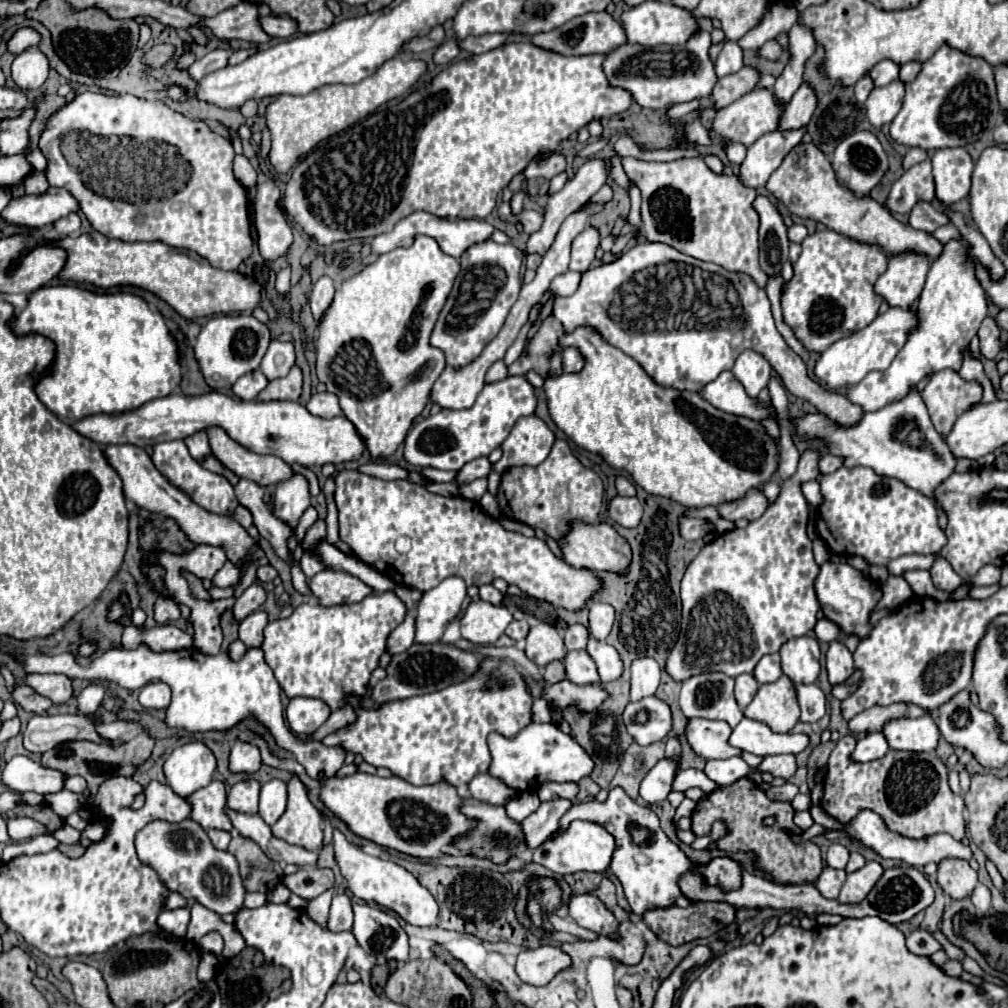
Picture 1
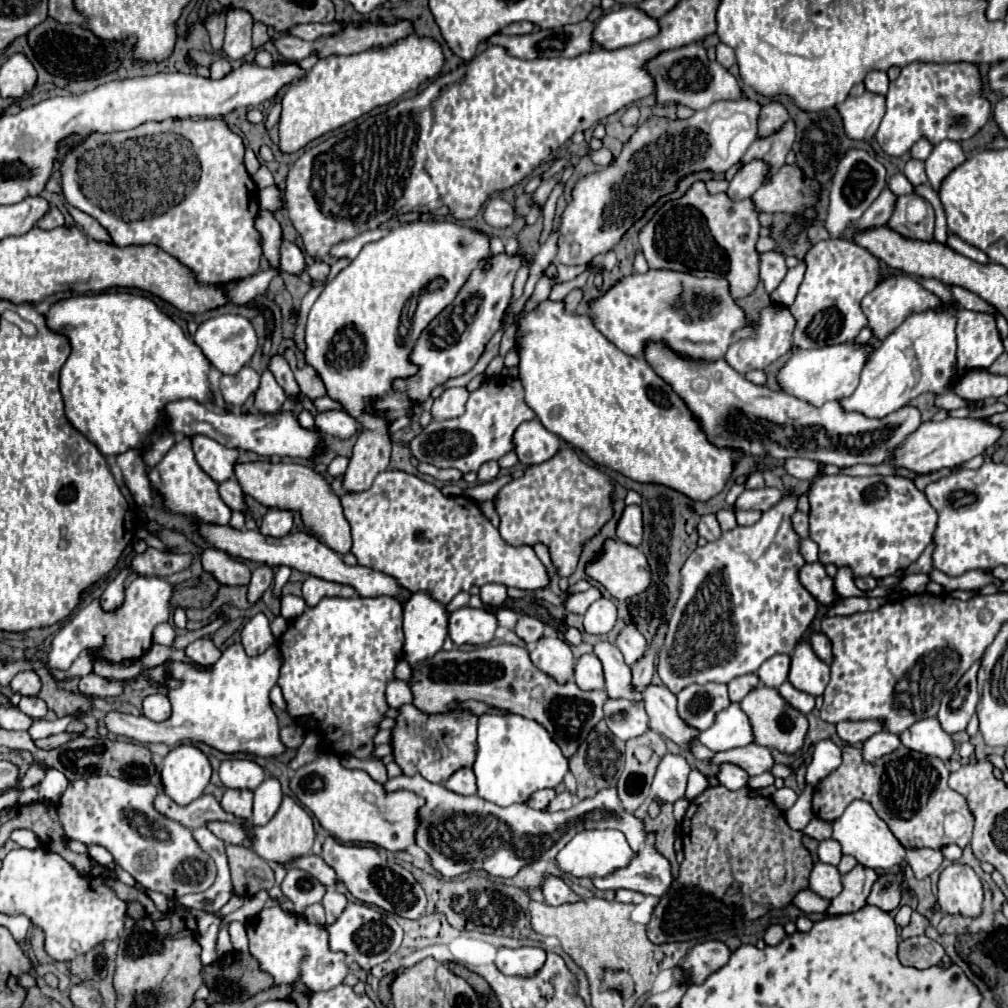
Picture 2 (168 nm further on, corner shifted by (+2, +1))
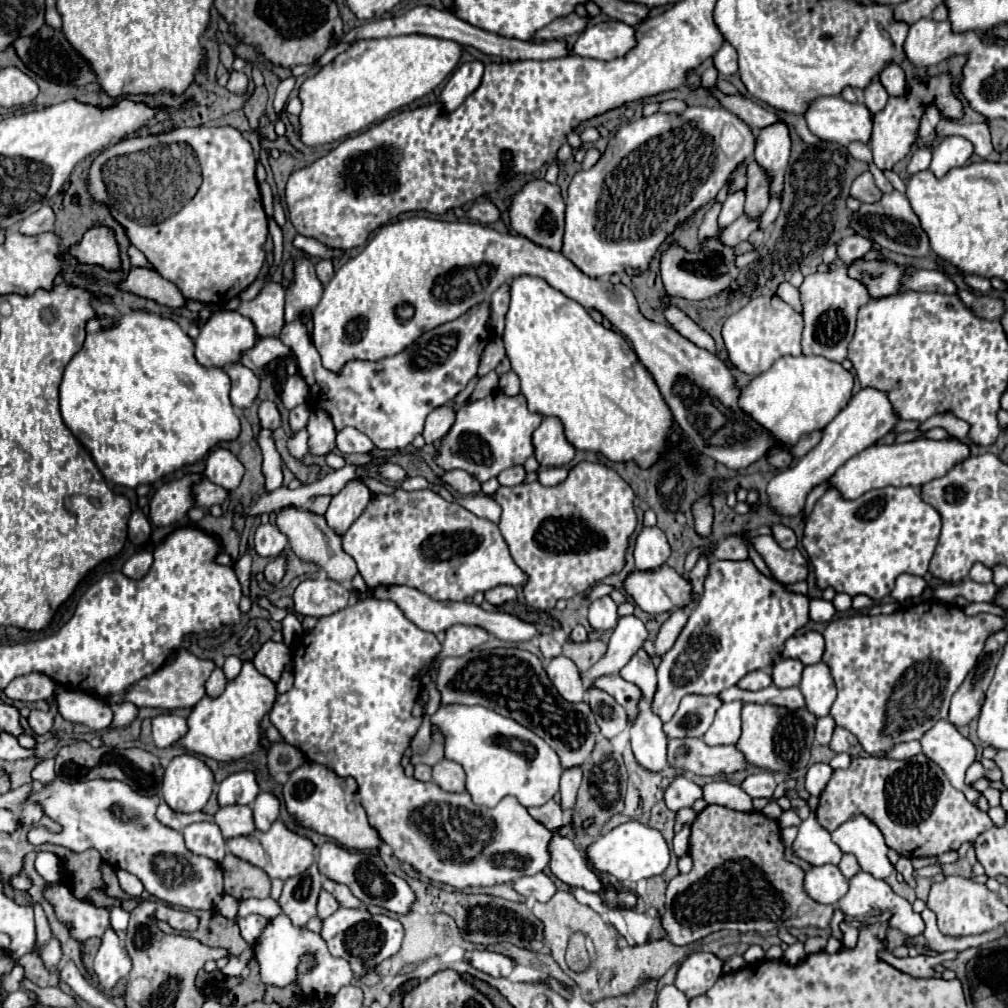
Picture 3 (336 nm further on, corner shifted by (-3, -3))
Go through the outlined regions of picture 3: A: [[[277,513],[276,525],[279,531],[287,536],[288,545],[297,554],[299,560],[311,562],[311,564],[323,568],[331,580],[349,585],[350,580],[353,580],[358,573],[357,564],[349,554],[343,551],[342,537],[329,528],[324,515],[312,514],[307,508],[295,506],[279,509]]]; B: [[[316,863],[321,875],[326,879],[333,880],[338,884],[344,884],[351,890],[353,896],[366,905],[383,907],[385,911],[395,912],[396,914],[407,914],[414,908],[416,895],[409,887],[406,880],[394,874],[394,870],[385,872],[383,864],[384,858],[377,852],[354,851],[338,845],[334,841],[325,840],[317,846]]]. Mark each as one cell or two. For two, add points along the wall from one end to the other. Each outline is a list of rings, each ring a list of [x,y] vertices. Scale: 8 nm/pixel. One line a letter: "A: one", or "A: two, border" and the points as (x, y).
A: one
B: one

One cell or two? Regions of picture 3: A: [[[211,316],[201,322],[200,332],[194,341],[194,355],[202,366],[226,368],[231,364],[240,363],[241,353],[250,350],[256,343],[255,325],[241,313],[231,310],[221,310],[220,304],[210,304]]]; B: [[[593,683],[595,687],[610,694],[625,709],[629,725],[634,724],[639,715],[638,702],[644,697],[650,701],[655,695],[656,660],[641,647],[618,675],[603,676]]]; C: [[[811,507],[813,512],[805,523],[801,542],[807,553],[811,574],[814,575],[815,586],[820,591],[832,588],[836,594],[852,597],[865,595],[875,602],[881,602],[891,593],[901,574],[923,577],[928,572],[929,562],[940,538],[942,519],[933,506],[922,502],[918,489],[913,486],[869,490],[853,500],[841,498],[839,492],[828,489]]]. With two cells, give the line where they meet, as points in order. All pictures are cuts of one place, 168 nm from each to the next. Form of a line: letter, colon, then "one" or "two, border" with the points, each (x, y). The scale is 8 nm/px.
A: one
B: two, border (618, 675), (627, 681), (631, 681), (644, 696)
C: one

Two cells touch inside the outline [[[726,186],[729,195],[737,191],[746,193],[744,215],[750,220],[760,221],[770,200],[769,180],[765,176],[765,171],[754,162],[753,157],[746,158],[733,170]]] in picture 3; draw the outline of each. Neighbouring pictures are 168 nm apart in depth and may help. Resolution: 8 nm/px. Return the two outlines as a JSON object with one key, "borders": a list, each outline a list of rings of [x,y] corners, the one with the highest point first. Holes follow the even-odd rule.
{"borders":[[[[753,157],[746,158],[745,161],[741,162],[739,166],[735,170],[733,170],[733,173],[731,174],[731,177],[726,182],[727,186],[727,194],[733,194],[737,191],[746,191],[747,187],[747,177],[746,177],[746,170],[748,170],[748,166],[750,162],[752,162]]],[[[754,160],[750,162],[748,170],[746,170],[746,177],[748,183],[745,191],[744,215],[748,216],[750,220],[760,221],[770,200],[769,180],[765,176],[765,171]]]]}

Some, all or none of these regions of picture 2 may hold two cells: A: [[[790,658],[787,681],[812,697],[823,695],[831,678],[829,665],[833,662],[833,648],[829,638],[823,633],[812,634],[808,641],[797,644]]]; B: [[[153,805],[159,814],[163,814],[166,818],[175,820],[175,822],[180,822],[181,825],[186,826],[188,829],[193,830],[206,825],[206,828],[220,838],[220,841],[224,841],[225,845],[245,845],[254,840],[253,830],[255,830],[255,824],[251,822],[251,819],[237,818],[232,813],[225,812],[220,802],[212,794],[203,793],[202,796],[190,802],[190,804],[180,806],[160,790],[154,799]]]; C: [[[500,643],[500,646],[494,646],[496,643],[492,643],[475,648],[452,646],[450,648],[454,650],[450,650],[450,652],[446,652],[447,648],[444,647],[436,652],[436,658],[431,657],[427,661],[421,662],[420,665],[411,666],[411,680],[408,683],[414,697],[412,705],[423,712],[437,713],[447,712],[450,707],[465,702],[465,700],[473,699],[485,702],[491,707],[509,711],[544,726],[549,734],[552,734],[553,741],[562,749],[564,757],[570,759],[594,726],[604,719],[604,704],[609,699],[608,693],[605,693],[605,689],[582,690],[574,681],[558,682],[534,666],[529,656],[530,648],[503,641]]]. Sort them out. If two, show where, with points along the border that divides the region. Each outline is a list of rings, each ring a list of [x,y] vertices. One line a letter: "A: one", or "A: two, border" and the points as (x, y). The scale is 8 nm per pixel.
A: two, border (808, 640), (816, 655), (829, 664)
B: two, border (204, 824), (210, 820), (237, 822), (249, 840)
C: one

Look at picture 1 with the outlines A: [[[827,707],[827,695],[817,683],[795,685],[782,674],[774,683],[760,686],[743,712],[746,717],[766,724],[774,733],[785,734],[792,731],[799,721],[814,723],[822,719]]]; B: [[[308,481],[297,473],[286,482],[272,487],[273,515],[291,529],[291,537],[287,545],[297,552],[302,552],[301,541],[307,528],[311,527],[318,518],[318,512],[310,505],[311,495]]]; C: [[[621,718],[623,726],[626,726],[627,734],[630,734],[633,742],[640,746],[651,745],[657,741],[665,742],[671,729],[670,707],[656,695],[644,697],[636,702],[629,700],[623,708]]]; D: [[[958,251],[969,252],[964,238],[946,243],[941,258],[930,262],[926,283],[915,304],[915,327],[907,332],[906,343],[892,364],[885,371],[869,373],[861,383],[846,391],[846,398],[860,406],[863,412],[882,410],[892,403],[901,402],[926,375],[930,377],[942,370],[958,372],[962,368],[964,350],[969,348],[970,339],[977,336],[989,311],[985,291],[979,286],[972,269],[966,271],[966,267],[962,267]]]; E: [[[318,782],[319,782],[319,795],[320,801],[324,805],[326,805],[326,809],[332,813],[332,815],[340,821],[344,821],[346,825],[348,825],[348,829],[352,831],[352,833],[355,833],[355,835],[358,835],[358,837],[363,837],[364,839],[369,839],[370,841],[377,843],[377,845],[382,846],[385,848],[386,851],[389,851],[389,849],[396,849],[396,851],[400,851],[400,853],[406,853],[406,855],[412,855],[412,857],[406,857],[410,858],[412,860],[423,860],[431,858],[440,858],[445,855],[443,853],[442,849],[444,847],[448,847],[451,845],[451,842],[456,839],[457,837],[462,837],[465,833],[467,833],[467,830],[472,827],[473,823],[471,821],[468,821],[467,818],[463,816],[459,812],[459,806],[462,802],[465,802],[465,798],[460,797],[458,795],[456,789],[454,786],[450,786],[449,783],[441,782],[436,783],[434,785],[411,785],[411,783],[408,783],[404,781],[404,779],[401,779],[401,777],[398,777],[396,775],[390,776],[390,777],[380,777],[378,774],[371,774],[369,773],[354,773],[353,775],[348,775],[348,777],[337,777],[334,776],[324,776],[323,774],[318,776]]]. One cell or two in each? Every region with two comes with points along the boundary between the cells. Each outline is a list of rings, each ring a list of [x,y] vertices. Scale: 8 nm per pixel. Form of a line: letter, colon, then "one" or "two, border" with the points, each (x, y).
A: two, border (795, 685), (795, 694), (800, 711), (799, 720)
B: two, border (311, 506), (301, 515), (295, 526), (297, 546)
C: one
D: one
E: one

